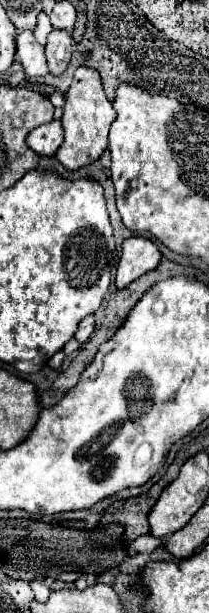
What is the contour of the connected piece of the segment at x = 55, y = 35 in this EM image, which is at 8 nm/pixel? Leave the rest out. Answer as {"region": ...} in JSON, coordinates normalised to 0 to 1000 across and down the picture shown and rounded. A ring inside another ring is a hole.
{"region":[[[254,47],[225,60],[215,73],[215,90],[225,90],[225,106],[254,122],[292,122],[340,96],[349,86],[349,64],[321,51],[301,47]]]}

